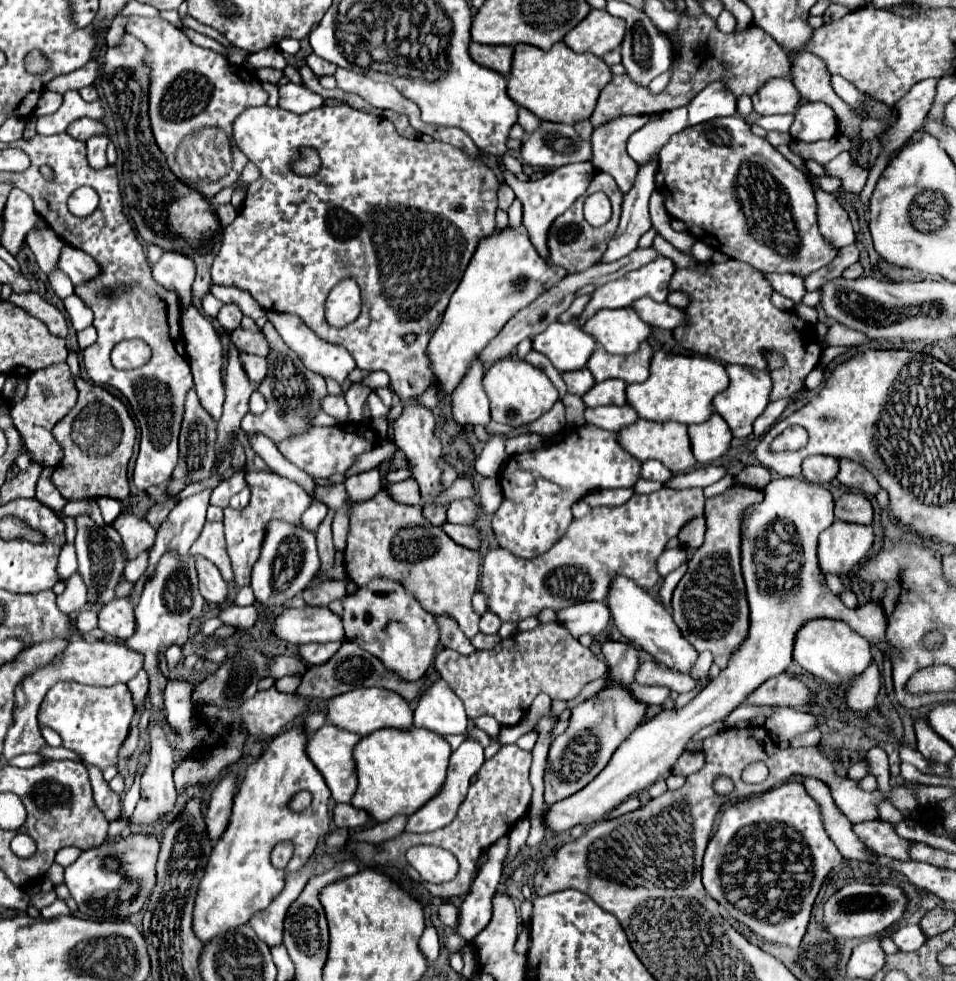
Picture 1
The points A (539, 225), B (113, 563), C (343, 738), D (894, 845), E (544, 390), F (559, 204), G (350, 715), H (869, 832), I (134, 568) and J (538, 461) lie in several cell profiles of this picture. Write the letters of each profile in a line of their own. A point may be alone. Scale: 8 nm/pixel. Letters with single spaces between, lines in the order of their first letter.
A F
B
C
D H
E
G
I
J

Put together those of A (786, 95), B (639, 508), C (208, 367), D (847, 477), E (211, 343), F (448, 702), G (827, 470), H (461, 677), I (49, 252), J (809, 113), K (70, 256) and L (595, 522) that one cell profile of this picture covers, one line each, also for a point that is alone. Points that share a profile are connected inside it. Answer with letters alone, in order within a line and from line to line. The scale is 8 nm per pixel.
A
B L
C E
D
F
G
H
I
J
K

